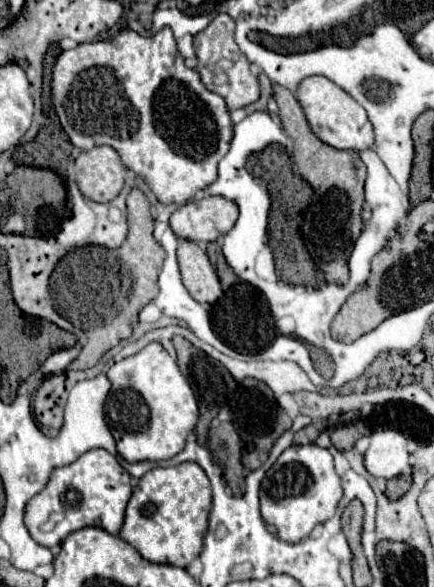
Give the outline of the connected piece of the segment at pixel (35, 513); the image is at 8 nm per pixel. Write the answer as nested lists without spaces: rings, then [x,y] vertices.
[[[91,449],[75,463],[59,467],[51,473],[47,487],[27,503],[25,525],[31,537],[43,547],[61,545],[69,533],[83,527],[101,527],[117,535],[125,519],[129,497],[131,475],[105,449]]]

